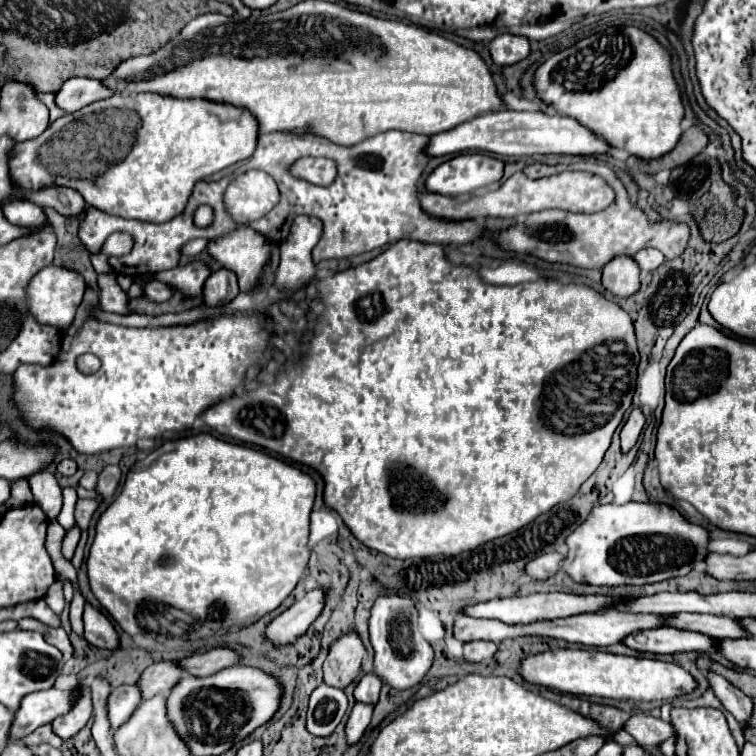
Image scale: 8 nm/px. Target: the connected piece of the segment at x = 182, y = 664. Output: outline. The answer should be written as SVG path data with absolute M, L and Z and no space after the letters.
M213 648L205 654L193 654L177 662L177 666L191 676L211 676L231 664L237 664L239 656L229 648Z

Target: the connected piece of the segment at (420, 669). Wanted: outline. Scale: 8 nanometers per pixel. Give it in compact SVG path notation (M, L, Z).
M379 596L371 606L369 618L369 640L375 650L375 668L373 672L381 676L395 690L405 690L423 680L427 670L433 664L433 648L421 636L417 626L417 606L409 596Z

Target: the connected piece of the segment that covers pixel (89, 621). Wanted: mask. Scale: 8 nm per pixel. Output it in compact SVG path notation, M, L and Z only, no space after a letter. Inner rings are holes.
M85 604L83 624L85 624L83 636L93 646L107 648L107 650L115 650L119 646L119 638L117 638L117 632L115 632L113 624L109 622L109 618L105 614L101 614L91 604Z

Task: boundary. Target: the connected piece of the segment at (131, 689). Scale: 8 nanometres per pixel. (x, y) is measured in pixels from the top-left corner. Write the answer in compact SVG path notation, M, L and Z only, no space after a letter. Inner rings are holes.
M117 686L107 698L107 716L111 728L119 728L139 706L141 692L137 686Z

